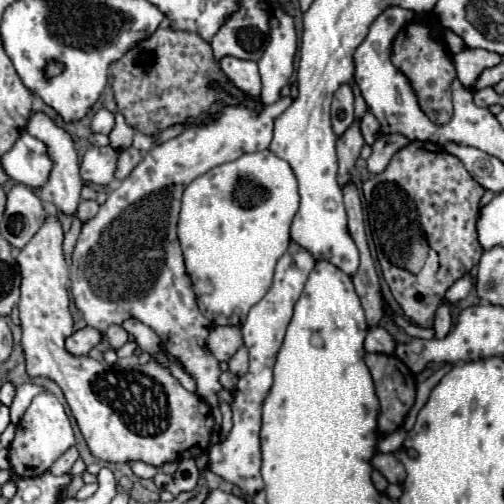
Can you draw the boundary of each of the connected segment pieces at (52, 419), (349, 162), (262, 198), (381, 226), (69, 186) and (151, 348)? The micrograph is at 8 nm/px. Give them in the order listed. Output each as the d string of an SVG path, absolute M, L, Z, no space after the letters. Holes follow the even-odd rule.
M39 394L39 396L33 398L31 406L23 414L23 418L19 420L17 434L15 434L13 442L9 444L9 464L11 464L11 470L19 478L41 476L73 444L75 444L73 428L69 424L69 418L67 418L63 406L59 404L59 400L53 394Z
M355 120L349 130L345 130L343 136L337 138L337 158L339 158L339 184L349 182L351 170L355 166L355 160L359 158L359 152L363 148L365 140L359 128L359 122Z
M253 152L241 158L215 166L203 176L197 176L183 192L177 234L185 258L185 270L193 282L199 310L215 326L241 326L247 312L269 290L277 260L289 246L289 226L299 208L297 178L291 166L273 152Z
M409 142L391 158L385 172L365 180L363 194L367 200L371 234L377 246L377 258L383 268L385 282L389 284L395 300L401 304L403 312L417 326L431 328L435 310L443 302L447 288L455 280L469 274L469 270L479 262L483 254L483 248L477 240L477 218L479 218L479 200L485 194L485 188L469 176L469 172L465 170L459 158L445 152L439 144ZM431 250L437 254L439 260L437 270L425 266Z
M31 112L31 116L27 118L25 132L31 134L33 138L41 140L41 142L47 146L47 156L49 156L51 162L53 162L49 180L47 180L47 184L41 188L41 200L55 204L57 210L61 210L61 212L65 212L65 214L75 212L75 210L77 210L77 204L79 204L79 200L81 200L79 192L81 192L83 180L81 180L81 176L79 176L79 158L77 158L77 152L75 152L75 148L73 148L71 136L69 136L63 128L55 126L55 122L53 122L45 112Z
M129 318L129 320L123 322L123 328L125 328L129 334L135 336L135 342L137 342L137 346L139 346L141 350L145 350L145 352L149 352L149 354L157 354L157 352L161 350L161 340L157 338L157 334L155 334L149 326L137 322L135 318Z

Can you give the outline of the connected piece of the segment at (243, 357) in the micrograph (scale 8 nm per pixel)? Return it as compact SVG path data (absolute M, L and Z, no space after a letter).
M241 346L235 356L229 360L229 370L235 374L235 376L243 376L247 372L247 350L245 346Z

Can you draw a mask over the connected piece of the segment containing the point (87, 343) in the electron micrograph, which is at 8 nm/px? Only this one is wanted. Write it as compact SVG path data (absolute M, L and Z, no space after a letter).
M91 326L73 332L67 340L65 340L65 348L69 354L73 356L85 356L91 348L95 348L99 344L99 340L103 338L103 334L99 330L93 330Z

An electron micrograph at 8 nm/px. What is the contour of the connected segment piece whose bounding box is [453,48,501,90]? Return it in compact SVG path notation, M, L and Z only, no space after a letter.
M465 48L463 52L453 56L453 64L457 70L457 78L461 76L461 84L471 90L475 80L479 78L479 74L485 68L493 68L501 62L501 54L497 52L489 52L489 50L473 50L473 48Z

